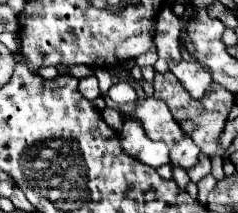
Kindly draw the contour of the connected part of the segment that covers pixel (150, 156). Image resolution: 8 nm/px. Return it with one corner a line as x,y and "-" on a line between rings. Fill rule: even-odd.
125,120
123,130
119,132
119,138
121,138
121,148
125,150
125,154
153,168
169,164
169,148
165,146
165,142
149,140
147,134
141,130
139,122

